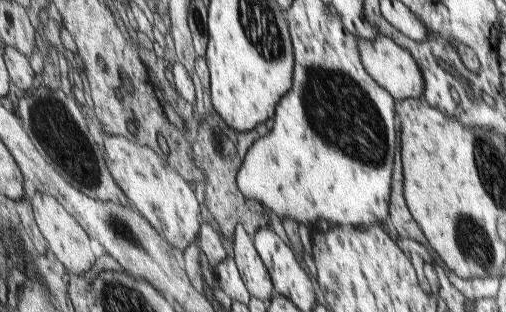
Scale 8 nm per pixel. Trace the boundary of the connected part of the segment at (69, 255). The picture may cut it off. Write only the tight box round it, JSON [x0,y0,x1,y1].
[32,191,97,276]

